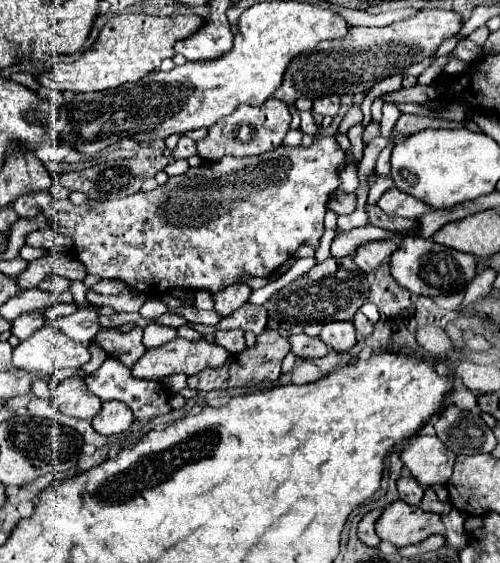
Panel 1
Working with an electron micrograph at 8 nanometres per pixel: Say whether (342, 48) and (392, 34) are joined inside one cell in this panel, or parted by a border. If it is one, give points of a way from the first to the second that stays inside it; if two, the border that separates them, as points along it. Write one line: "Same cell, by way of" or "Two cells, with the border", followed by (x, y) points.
Same cell, by way of (367, 41)

